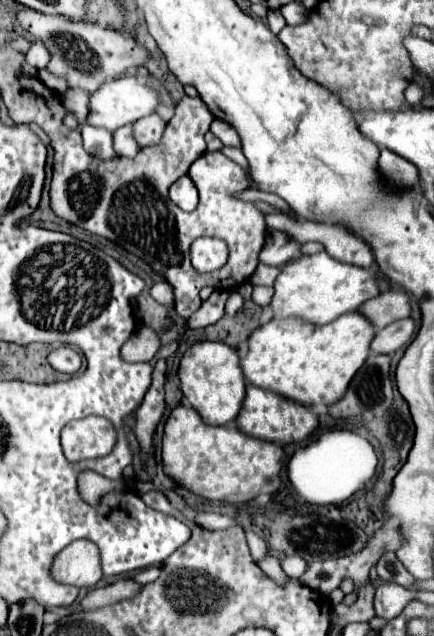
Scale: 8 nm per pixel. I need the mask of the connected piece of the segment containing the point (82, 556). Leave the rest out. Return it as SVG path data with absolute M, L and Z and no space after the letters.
M77 539L67 545L53 563L53 577L59 583L93 589L103 577L101 555L89 539Z

